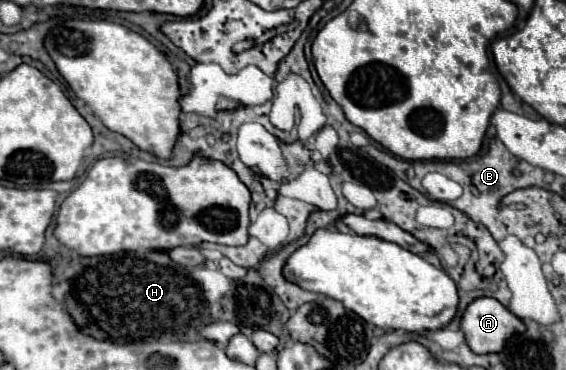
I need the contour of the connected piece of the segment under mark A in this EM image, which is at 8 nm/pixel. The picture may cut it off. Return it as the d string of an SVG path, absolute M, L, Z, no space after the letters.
M496 298L474 300L460 324L468 346L476 354L498 354L514 334L524 334L526 326Z

